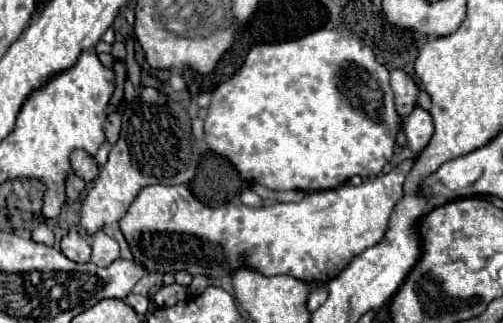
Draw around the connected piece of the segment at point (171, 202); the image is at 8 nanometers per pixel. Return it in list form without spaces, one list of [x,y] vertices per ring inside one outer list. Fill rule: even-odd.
[[[406,159],[400,165],[396,165],[390,173],[364,181],[360,185],[340,185],[334,189],[312,191],[306,193],[300,203],[274,203],[258,209],[234,203],[208,207],[200,199],[196,199],[186,185],[148,185],[138,193],[138,197],[118,223],[124,239],[130,245],[134,261],[138,261],[144,269],[152,273],[164,275],[188,271],[194,277],[204,275],[210,279],[220,279],[226,273],[236,273],[244,265],[248,269],[262,273],[264,277],[292,275],[304,283],[328,283],[356,255],[382,241],[388,229],[388,217],[396,201],[402,197],[402,185],[412,165],[414,159]]]

